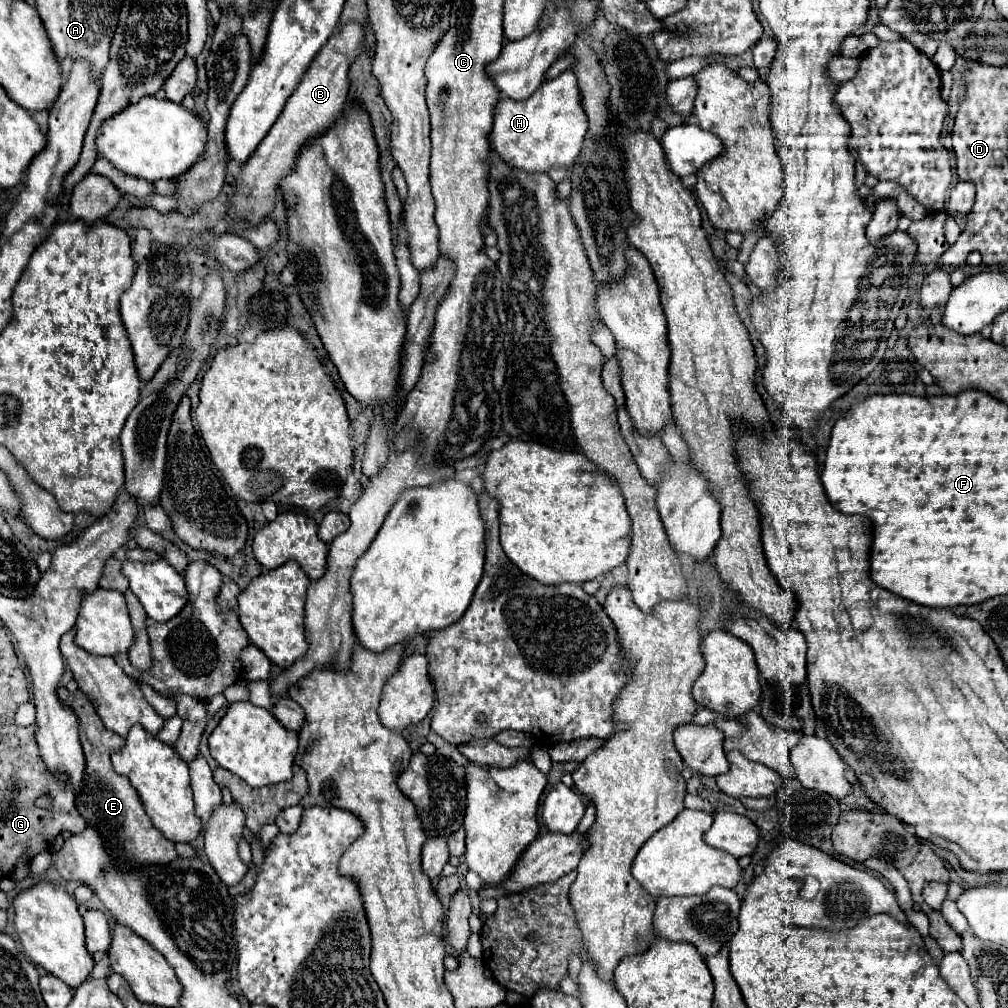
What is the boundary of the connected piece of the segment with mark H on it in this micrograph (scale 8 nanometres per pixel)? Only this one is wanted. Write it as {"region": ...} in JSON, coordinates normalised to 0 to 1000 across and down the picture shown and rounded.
{"region":[[[562,68],[552,78],[538,82],[538,86],[520,100],[496,98],[486,142],[502,164],[522,172],[544,172],[548,166],[562,168],[569,162],[577,150],[581,130],[583,118],[575,104],[573,80],[569,70]]]}

